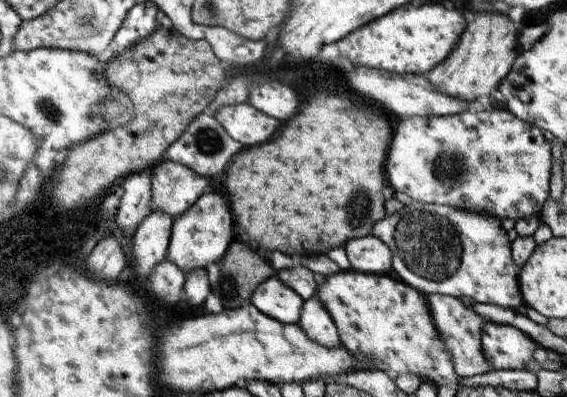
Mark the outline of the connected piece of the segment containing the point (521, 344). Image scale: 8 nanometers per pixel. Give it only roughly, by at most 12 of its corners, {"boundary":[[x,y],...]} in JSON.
{"boundary":[[487,321],[483,357],[494,371],[529,371],[539,344]]}

